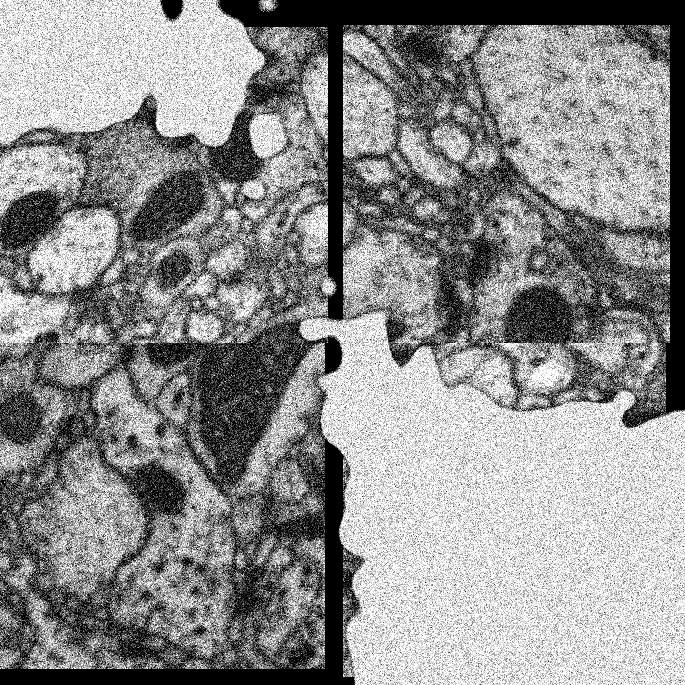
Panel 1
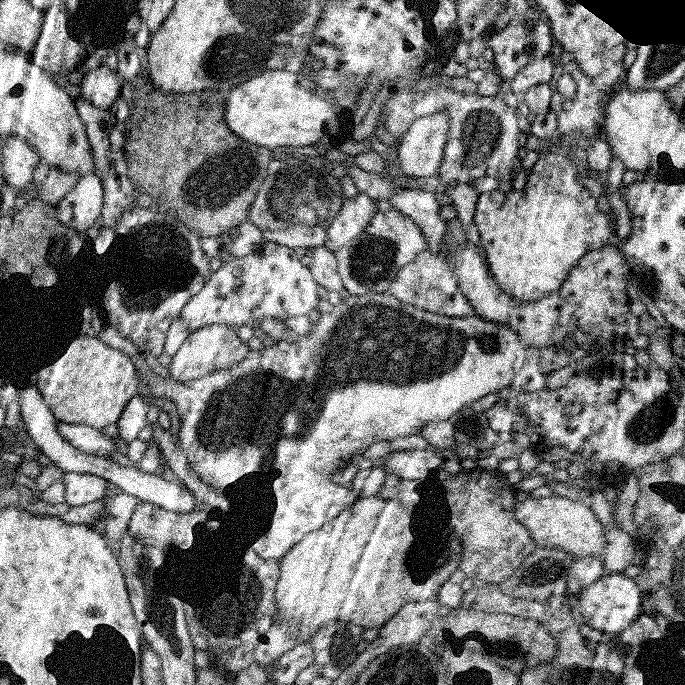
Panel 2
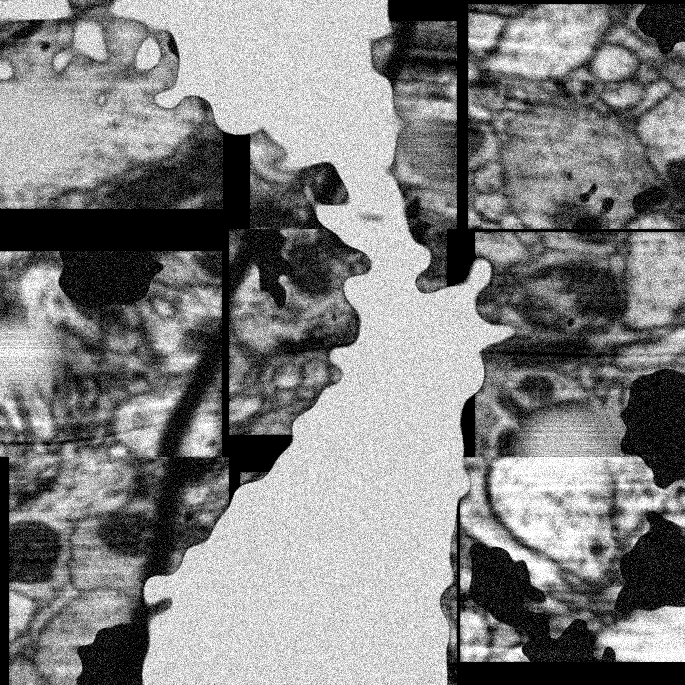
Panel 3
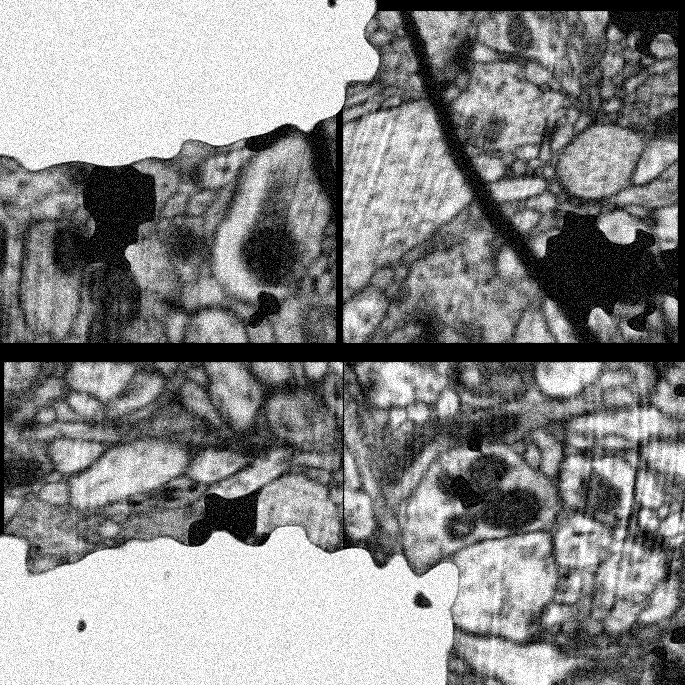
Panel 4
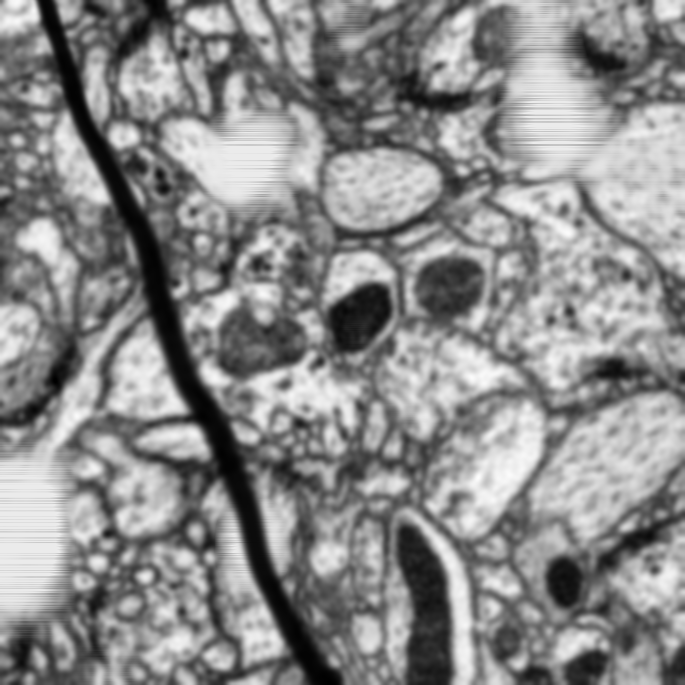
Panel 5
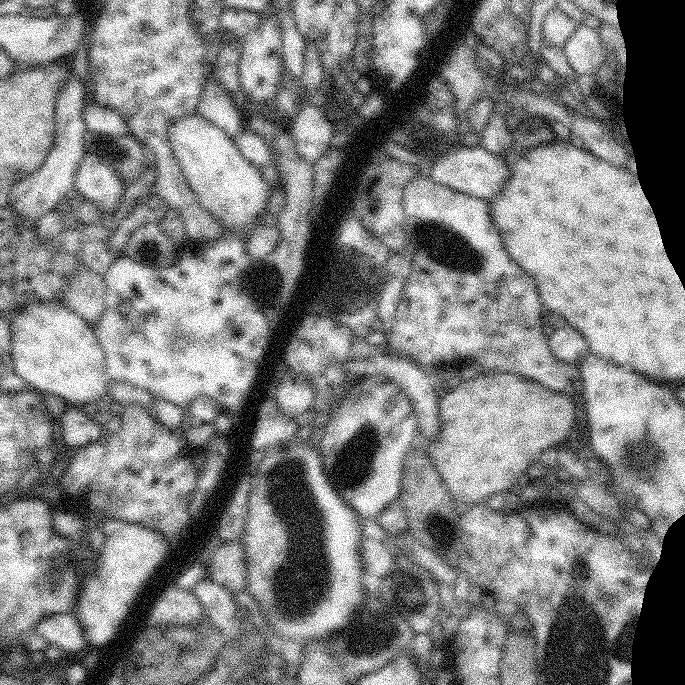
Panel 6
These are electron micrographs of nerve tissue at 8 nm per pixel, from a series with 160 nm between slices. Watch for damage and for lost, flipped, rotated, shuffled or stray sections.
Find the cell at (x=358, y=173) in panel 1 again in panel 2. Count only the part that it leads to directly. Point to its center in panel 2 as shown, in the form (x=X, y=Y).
(x=134, y=418)

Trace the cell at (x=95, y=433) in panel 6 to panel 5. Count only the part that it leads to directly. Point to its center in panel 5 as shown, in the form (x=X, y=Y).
(x=199, y=441)

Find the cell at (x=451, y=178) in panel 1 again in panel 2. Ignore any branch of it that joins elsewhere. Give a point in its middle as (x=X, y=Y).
(x=86, y=435)

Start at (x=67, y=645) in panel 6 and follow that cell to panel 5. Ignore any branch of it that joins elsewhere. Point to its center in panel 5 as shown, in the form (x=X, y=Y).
(x=221, y=656)

